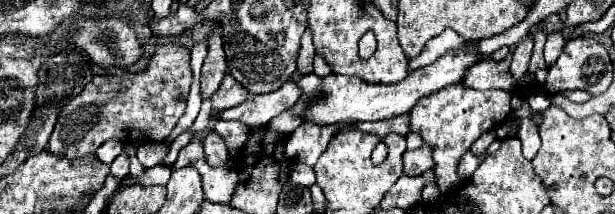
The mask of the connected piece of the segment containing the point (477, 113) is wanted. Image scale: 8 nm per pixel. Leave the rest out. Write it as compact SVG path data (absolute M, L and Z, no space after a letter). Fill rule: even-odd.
M452 84L432 96L422 98L412 108L412 112L408 114L410 128L412 128L412 132L420 134L422 140L432 148L434 176L436 176L436 184L440 186L442 192L450 192L452 188L456 188L460 184L458 164L460 164L460 158L472 146L472 142L482 132L492 130L510 118L510 112L512 112L510 100L512 100L512 94L508 94L504 90L478 92L478 90L466 88L462 84Z

